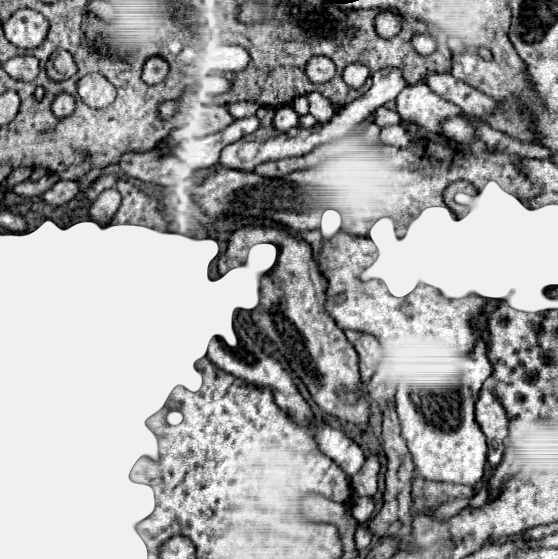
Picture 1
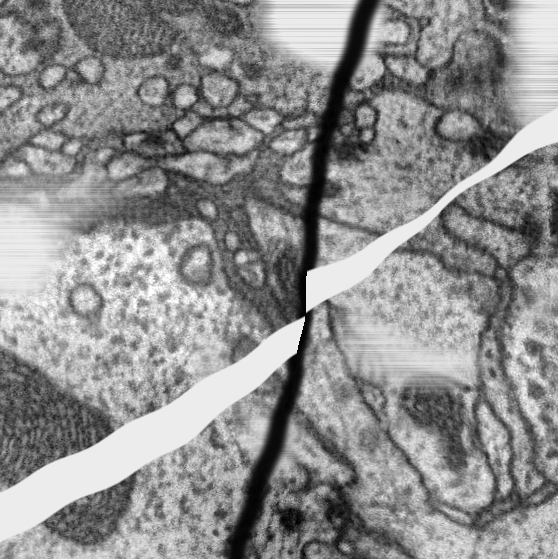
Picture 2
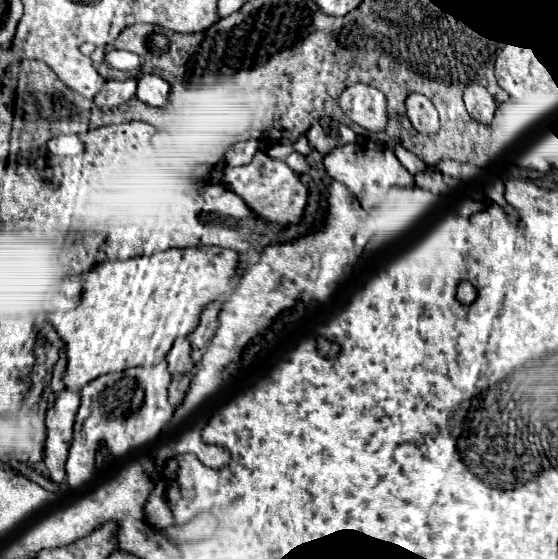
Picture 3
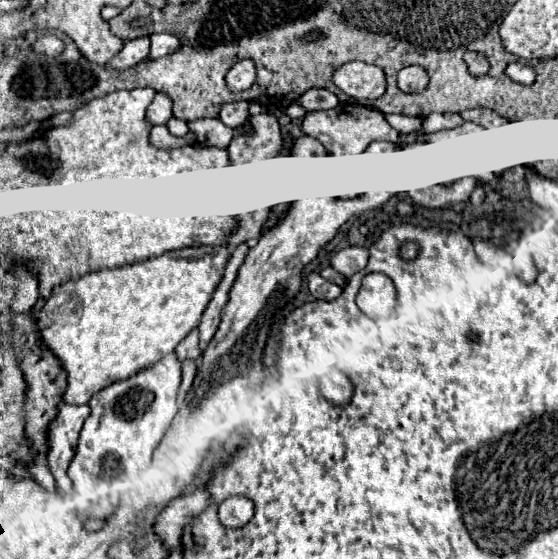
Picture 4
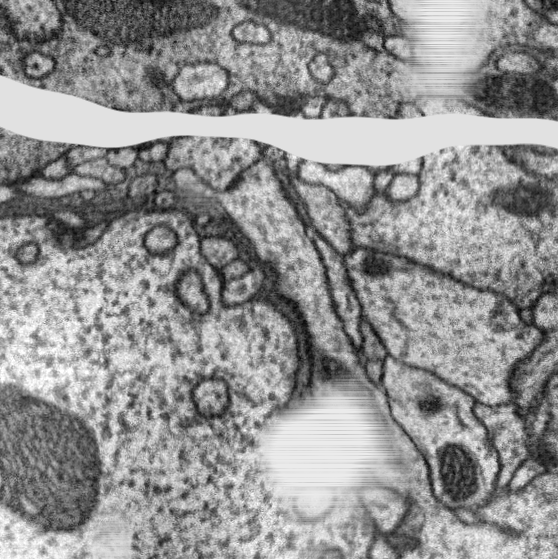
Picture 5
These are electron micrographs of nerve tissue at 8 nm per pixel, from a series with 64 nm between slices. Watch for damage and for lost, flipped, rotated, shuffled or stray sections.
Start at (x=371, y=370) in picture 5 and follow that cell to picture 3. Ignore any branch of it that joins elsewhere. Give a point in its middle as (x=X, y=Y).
(x=176, y=392)

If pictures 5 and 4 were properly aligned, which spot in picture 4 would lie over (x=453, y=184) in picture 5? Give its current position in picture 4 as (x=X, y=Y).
(x=108, y=144)

